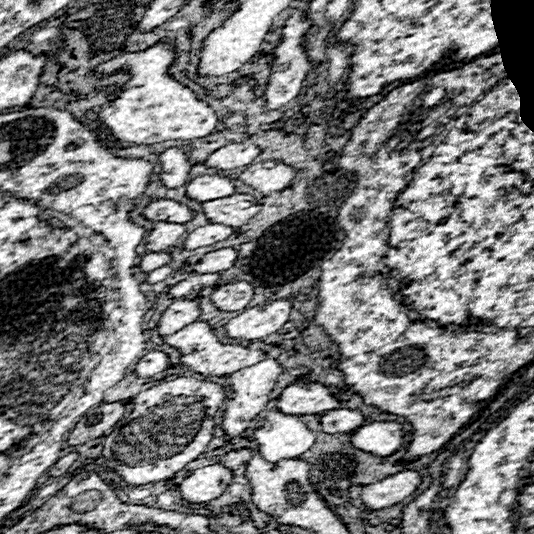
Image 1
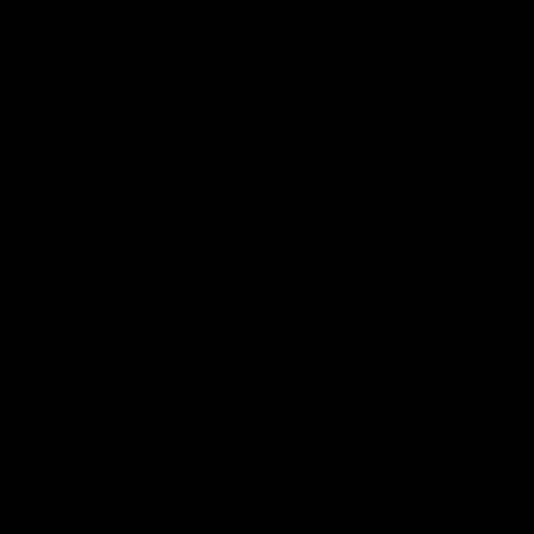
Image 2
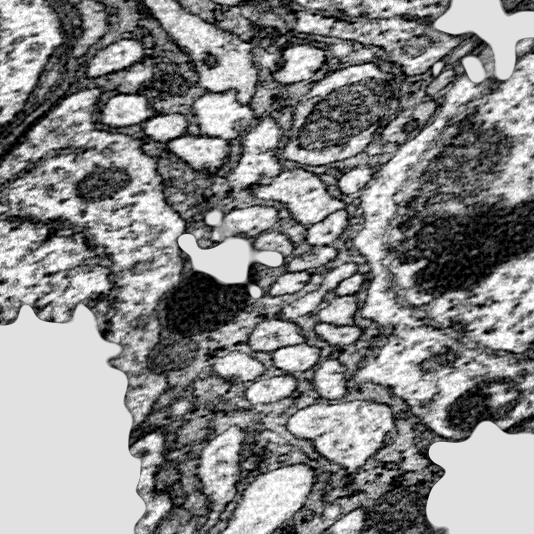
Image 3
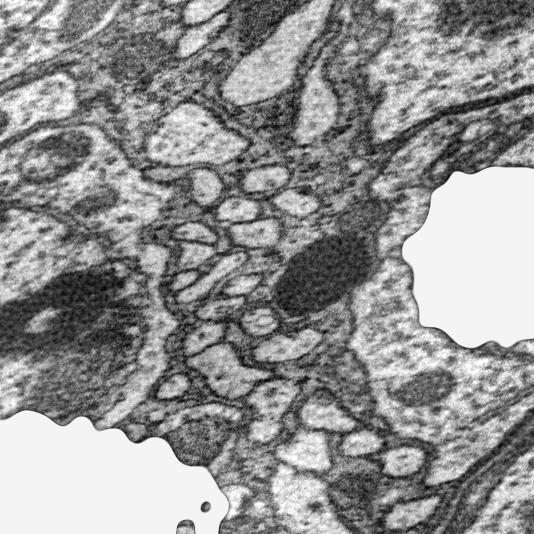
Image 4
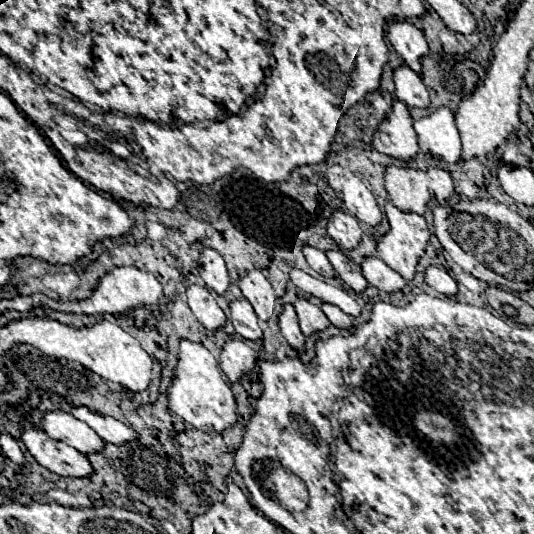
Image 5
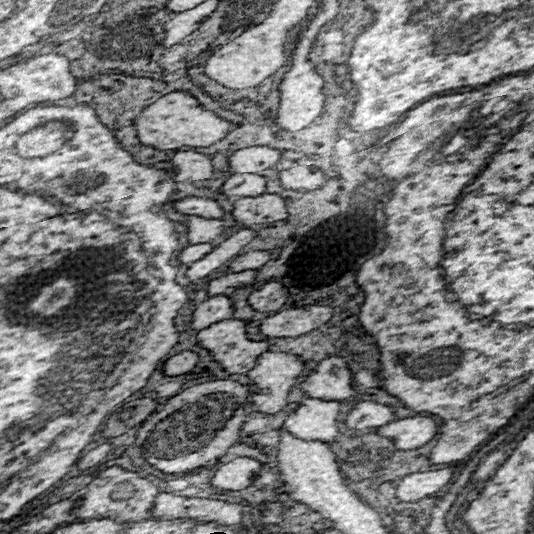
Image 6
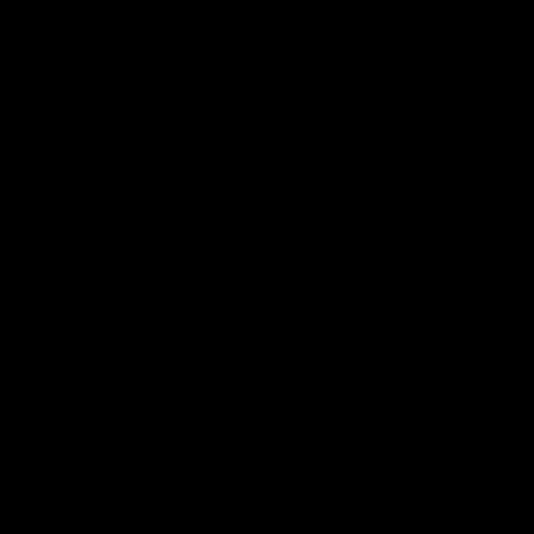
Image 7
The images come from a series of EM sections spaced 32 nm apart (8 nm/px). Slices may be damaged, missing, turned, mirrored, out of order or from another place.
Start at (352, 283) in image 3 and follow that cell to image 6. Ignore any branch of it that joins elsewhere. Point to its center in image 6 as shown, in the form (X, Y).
(195, 253)

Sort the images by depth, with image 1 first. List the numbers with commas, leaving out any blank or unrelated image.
1, 3, 4, 5, 6

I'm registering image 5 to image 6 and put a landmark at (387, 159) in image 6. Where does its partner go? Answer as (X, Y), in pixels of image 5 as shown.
(164, 205)

